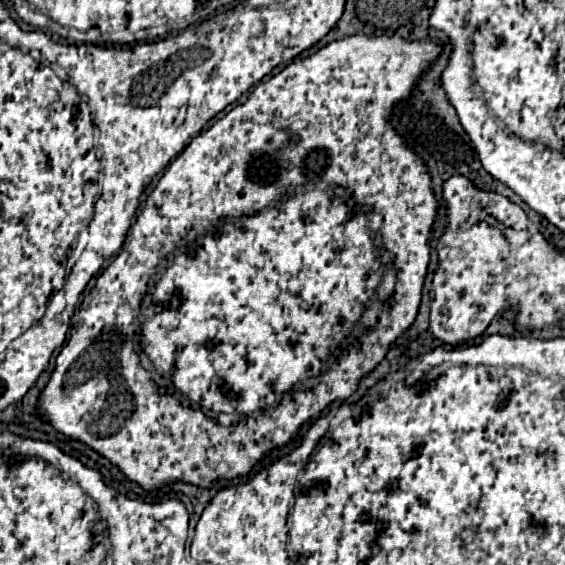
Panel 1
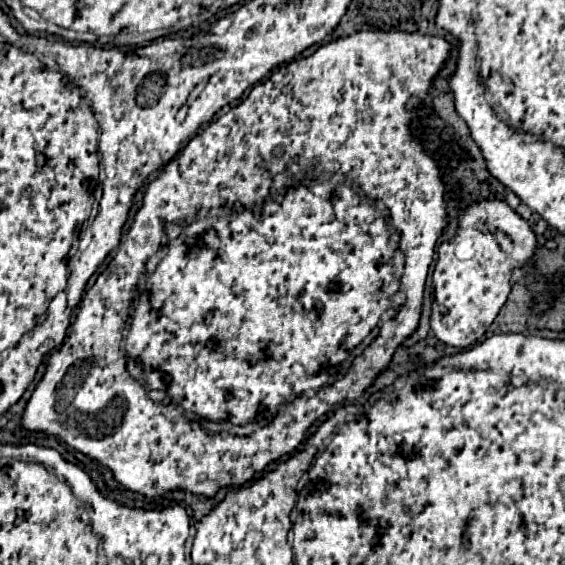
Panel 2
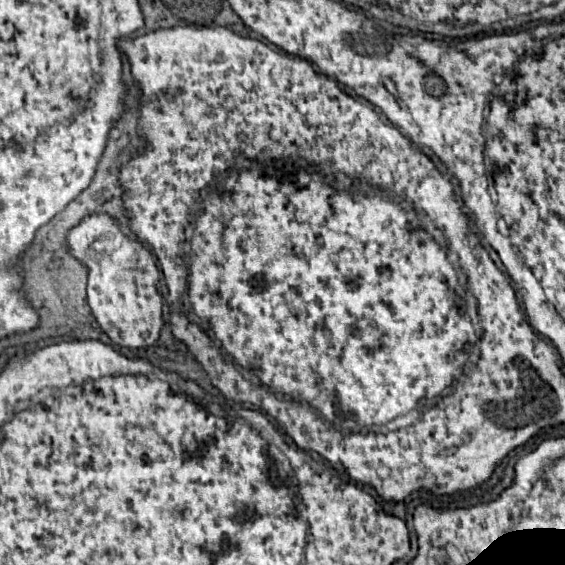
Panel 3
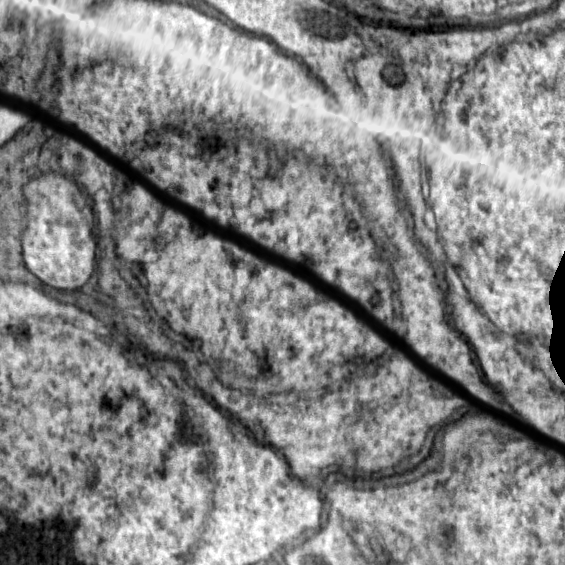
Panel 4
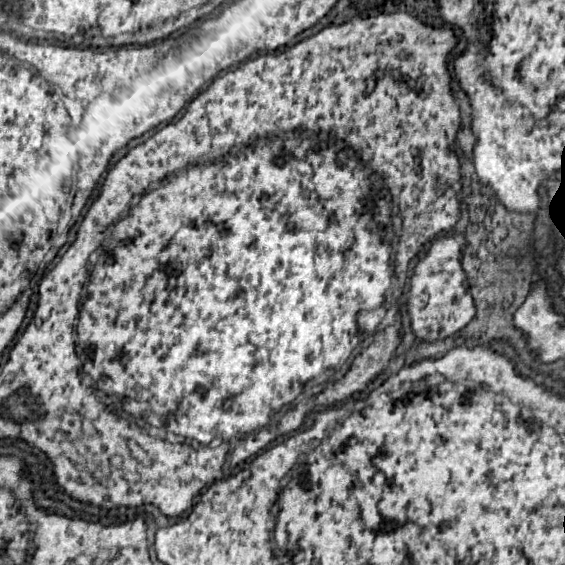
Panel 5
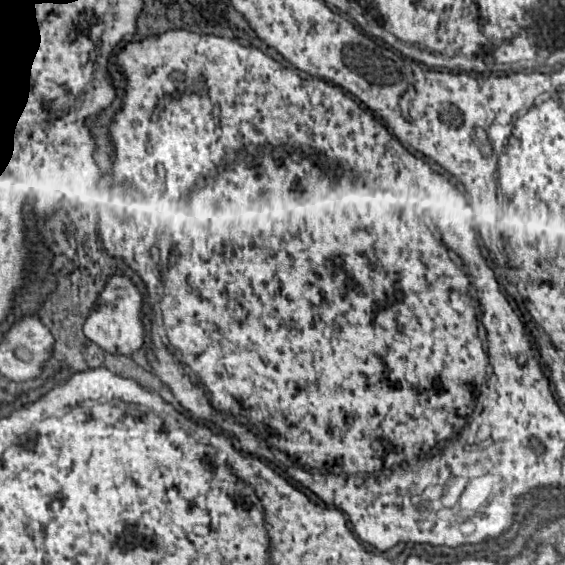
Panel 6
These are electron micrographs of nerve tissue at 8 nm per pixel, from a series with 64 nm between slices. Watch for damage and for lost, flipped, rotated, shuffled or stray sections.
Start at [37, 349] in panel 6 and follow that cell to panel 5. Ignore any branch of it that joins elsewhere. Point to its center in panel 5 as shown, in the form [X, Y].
[548, 335]

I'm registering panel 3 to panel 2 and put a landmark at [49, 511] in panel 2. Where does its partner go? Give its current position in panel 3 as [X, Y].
[550, 498]

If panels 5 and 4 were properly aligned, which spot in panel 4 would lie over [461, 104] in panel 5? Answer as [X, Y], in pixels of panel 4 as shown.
[33, 82]

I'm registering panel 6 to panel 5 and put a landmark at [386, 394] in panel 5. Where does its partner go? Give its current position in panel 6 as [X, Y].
[169, 412]

